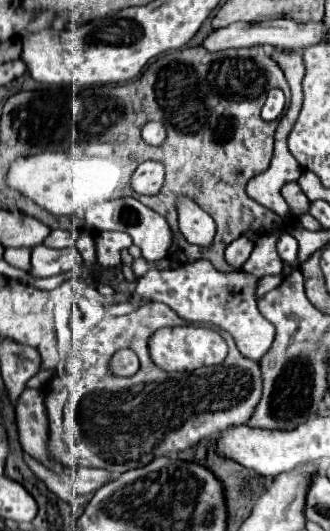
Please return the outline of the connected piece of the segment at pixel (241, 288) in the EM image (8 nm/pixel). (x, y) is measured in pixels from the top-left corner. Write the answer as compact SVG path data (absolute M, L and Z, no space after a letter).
M197 259L181 264L177 269L151 269L137 279L137 289L133 291L129 303L139 301L159 301L175 309L179 317L191 323L213 323L223 331L231 333L237 349L259 361L273 343L275 327L257 309L257 277L249 273L221 273L207 259Z

